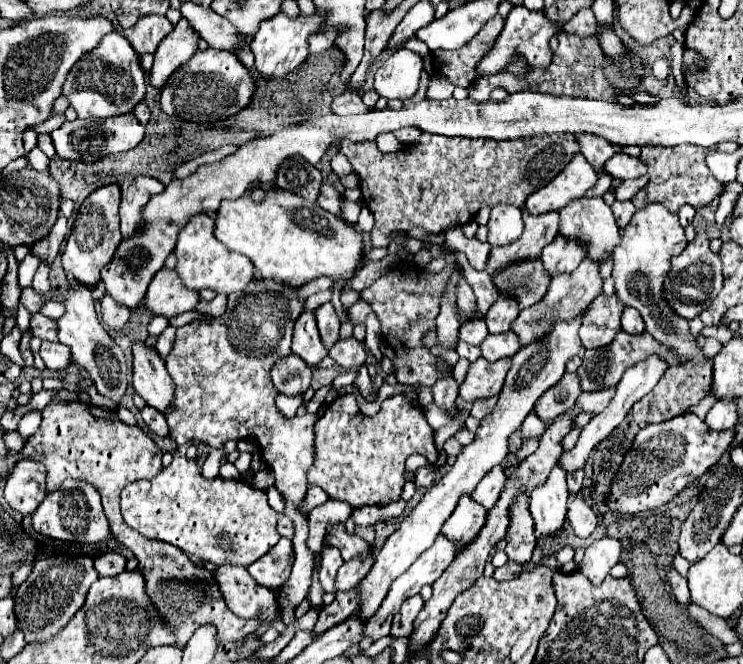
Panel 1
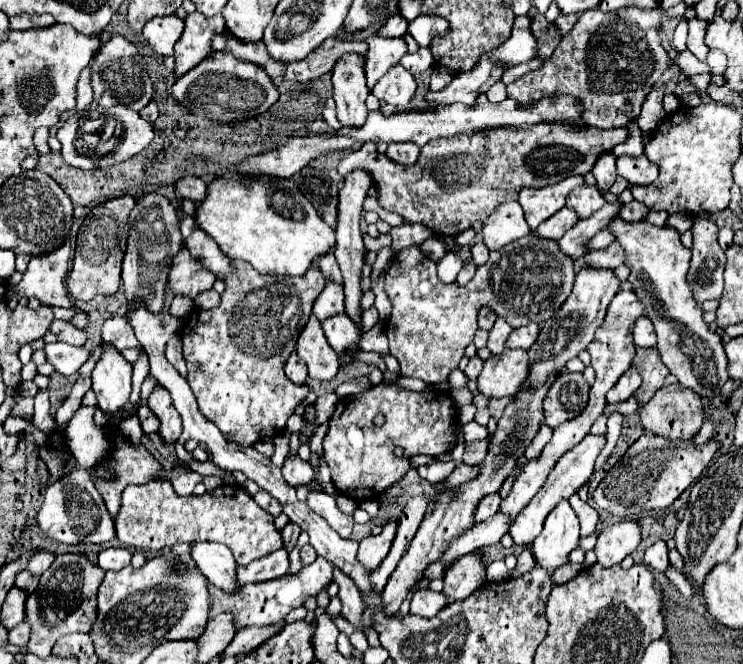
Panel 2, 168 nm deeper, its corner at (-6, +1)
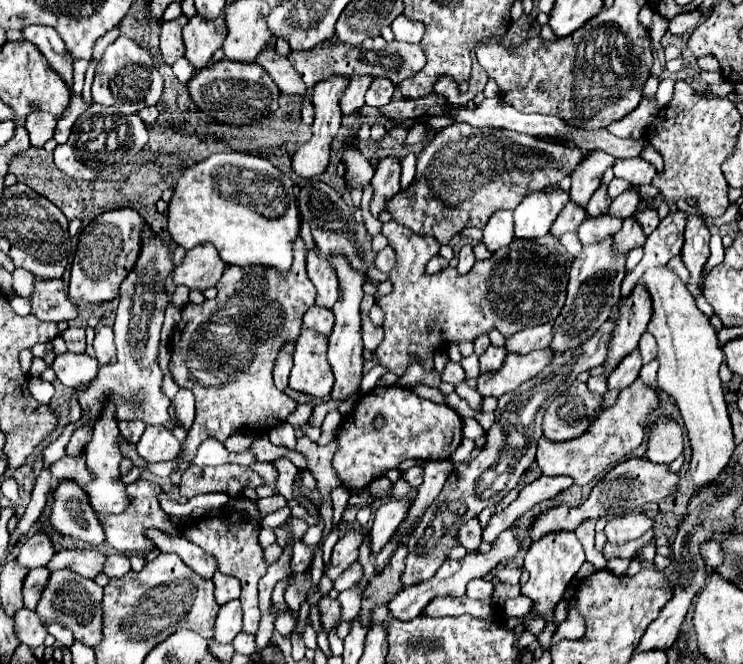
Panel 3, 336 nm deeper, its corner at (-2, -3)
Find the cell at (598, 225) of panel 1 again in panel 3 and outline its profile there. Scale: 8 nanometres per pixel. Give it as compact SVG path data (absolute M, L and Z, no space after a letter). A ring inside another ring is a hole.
M587 152L583 162L577 164L577 168L571 172L571 202L577 202L585 208L585 204L589 202L589 198L593 196L593 192L599 188L601 178L605 174L607 168L611 168L615 164L615 158L609 156L607 152Z

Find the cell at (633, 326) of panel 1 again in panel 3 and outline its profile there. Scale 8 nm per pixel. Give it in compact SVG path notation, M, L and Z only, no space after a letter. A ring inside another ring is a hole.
M645 332L639 340L639 350L641 350L641 358L643 358L643 364L651 362L655 356L657 356L657 344L655 344L655 338Z

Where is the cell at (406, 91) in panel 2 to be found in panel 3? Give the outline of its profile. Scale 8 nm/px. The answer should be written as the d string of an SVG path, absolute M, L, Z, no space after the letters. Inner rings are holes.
M373 78L369 90L367 90L367 106L381 106L381 104L389 104L389 100L393 100L393 92L395 92L395 84L389 78Z

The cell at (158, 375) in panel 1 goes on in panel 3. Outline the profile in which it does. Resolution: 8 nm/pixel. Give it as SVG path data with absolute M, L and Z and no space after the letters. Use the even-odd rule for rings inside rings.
M147 426L137 442L137 454L147 462L169 462L177 458L181 444L165 426Z

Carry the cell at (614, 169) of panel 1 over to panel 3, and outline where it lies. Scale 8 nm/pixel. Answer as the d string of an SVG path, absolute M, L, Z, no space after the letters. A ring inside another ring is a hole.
M629 158L629 160L617 160L613 166L613 172L617 178L627 180L633 186L651 184L655 172L655 166L645 162L643 158Z

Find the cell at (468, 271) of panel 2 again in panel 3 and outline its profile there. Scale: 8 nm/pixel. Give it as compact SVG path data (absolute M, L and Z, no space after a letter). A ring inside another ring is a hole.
M465 244L461 250L459 250L459 258L457 258L457 272L459 274L465 274L473 268L475 264L475 256L473 256L473 246L471 244Z

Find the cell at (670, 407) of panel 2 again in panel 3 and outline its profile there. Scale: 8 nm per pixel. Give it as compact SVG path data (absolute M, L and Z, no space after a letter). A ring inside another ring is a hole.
M661 416L651 432L647 460L655 464L671 464L683 452L683 430L677 422Z

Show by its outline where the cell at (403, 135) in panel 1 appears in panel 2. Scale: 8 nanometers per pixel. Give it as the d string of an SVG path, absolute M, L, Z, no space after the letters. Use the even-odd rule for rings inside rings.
M395 142L389 144L387 148L387 156L399 164L415 164L417 156L419 156L419 146L413 142Z

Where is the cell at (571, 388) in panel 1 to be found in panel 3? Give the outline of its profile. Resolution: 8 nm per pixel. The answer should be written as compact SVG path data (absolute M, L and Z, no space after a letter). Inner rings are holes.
M577 382L565 394L557 396L543 420L543 436L553 442L565 442L581 436L597 418L603 396L593 394L587 384Z

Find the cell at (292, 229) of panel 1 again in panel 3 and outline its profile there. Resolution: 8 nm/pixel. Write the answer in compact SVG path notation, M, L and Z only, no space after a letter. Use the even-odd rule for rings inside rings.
M221 152L185 168L167 208L167 232L177 246L191 250L201 242L211 242L225 264L265 264L289 270L293 262L291 242L299 234L299 212L289 176L277 172L267 158L245 152Z

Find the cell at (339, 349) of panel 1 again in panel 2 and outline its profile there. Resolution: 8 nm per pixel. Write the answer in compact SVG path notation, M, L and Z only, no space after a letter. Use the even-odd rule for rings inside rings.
M341 314L341 316L333 316L323 324L323 330L325 330L325 336L331 344L331 348L337 352L337 354L345 354L351 350L351 346L357 342L359 334L357 332L357 324L353 324L353 320L347 316L347 314Z

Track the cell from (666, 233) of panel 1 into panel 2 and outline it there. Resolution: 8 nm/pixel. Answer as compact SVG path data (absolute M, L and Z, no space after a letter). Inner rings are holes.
M629 222L625 234L615 234L617 242L625 250L625 264L631 268L629 282L641 304L645 306L645 316L653 322L657 332L657 350L661 354L663 364L671 370L671 374L683 384L693 388L697 394L705 398L713 398L719 394L721 386L727 382L727 356L723 350L723 342L719 334L713 334L707 330L707 324L703 322L703 310L693 300L689 284L685 280L691 260L691 250L681 244L681 236L675 228L669 226L653 226L647 222Z

